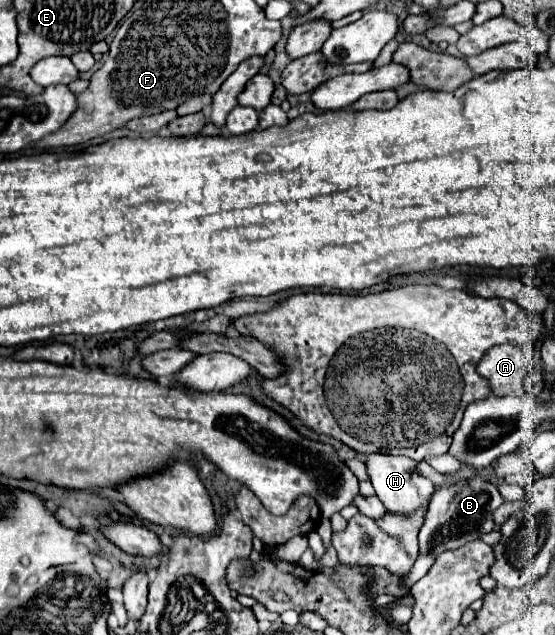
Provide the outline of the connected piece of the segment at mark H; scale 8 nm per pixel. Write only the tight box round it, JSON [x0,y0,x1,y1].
[365,453,435,513]

